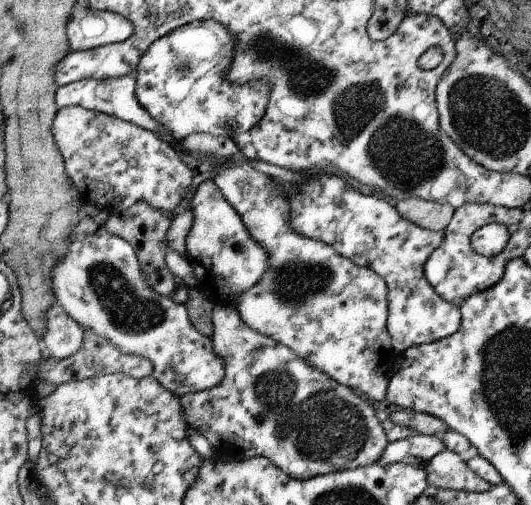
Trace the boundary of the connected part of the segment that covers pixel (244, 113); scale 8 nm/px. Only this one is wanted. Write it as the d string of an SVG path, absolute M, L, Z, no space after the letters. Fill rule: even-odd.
M211 19L206 21L194 21L176 28L169 34L162 36L156 43L153 43L142 56L141 63L135 74L135 94L138 103L151 114L154 121L157 121L160 124L168 124L173 131L173 139L176 139L177 141L182 141L194 133L207 133L215 135L216 137L228 137L234 140L237 135L242 135L247 131L251 131L251 129L261 123L265 117L265 108L269 106L270 102L270 84L268 84L266 80L262 80L257 81L256 83L246 84L245 86L237 86L232 85L228 80L225 80L226 72L229 71L229 67L233 63L233 51L234 44L232 33L230 33L224 25L220 24L220 22Z

